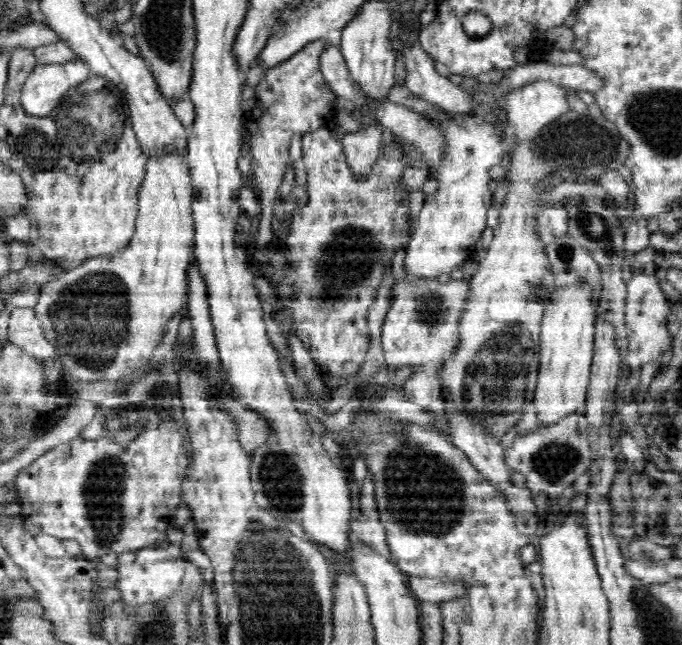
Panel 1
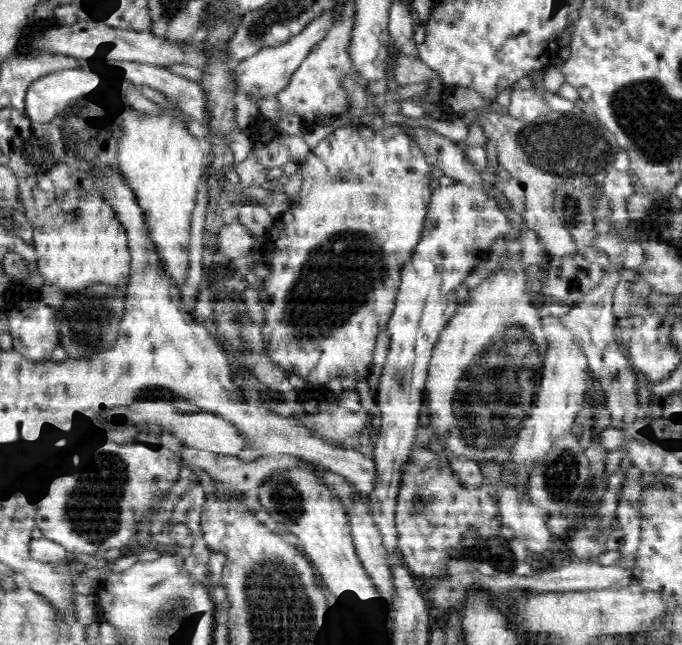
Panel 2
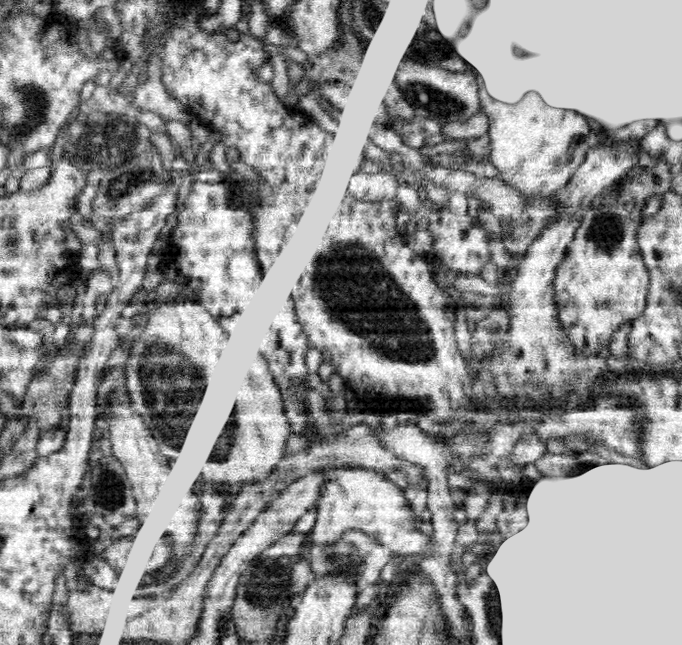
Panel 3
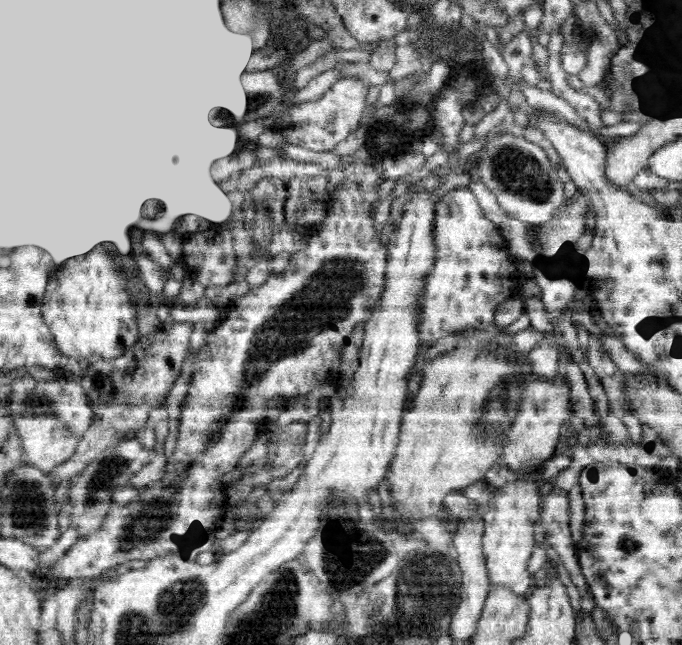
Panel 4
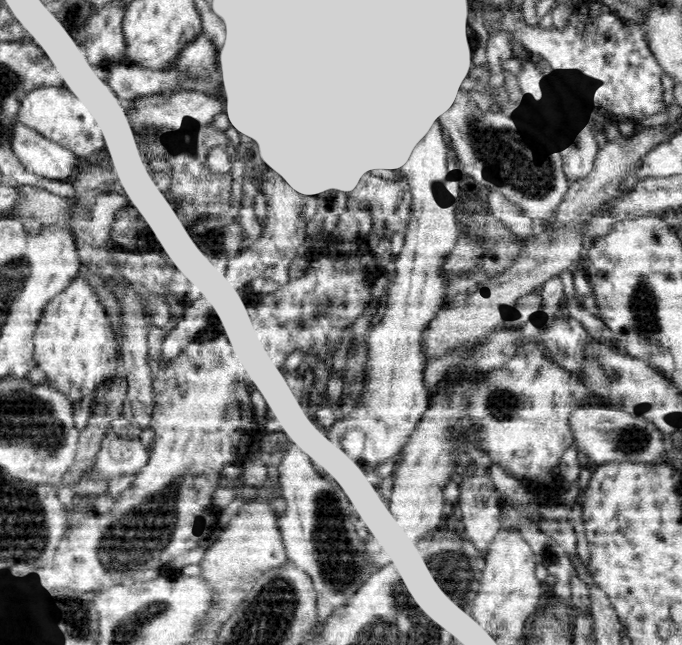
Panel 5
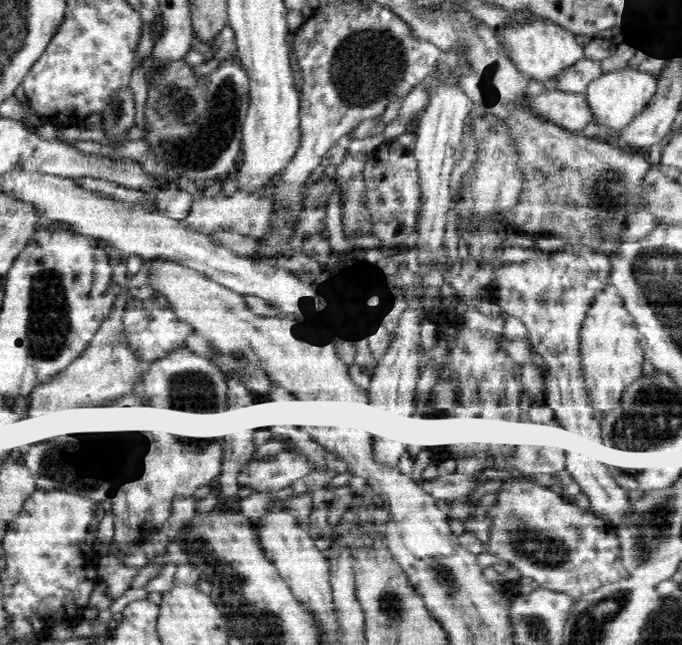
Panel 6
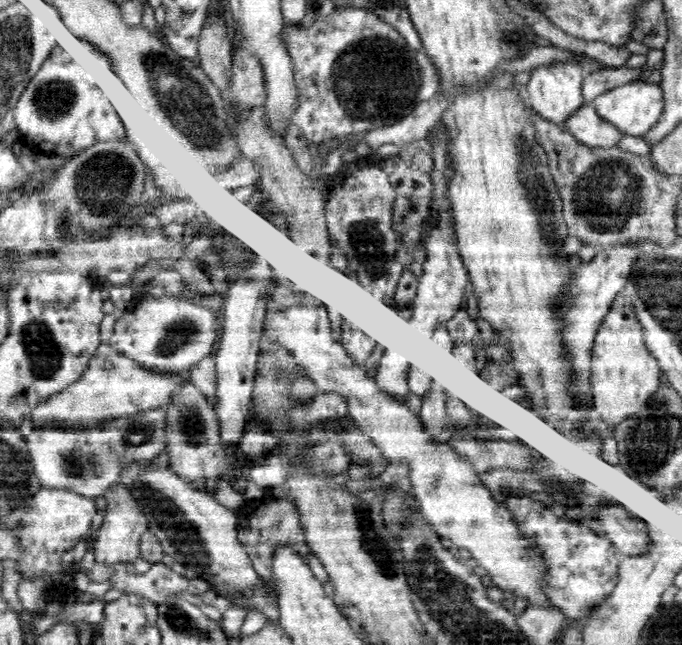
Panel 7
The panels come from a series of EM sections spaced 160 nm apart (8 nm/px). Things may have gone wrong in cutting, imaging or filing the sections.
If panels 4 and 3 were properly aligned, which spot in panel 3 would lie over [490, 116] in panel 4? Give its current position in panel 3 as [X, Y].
[177, 110]

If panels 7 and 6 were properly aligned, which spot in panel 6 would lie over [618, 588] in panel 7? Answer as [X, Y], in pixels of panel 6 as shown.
[624, 584]

